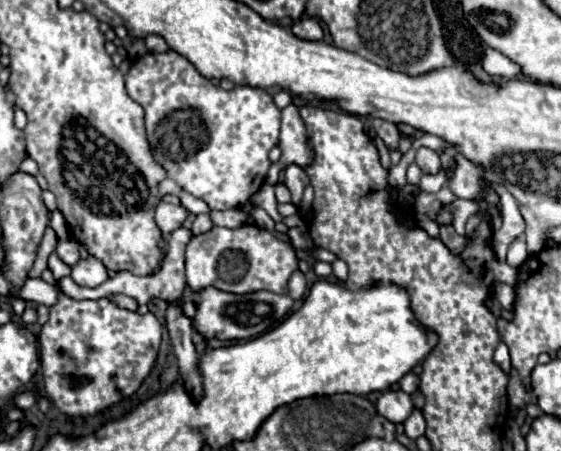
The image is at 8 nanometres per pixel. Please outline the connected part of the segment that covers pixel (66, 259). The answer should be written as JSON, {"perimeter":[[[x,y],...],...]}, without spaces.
{"perimeter":[[[64,240],[64,242],[58,242],[58,256],[68,266],[73,267],[78,260],[80,260],[80,254],[78,254],[78,244],[72,242],[72,240]]]}

